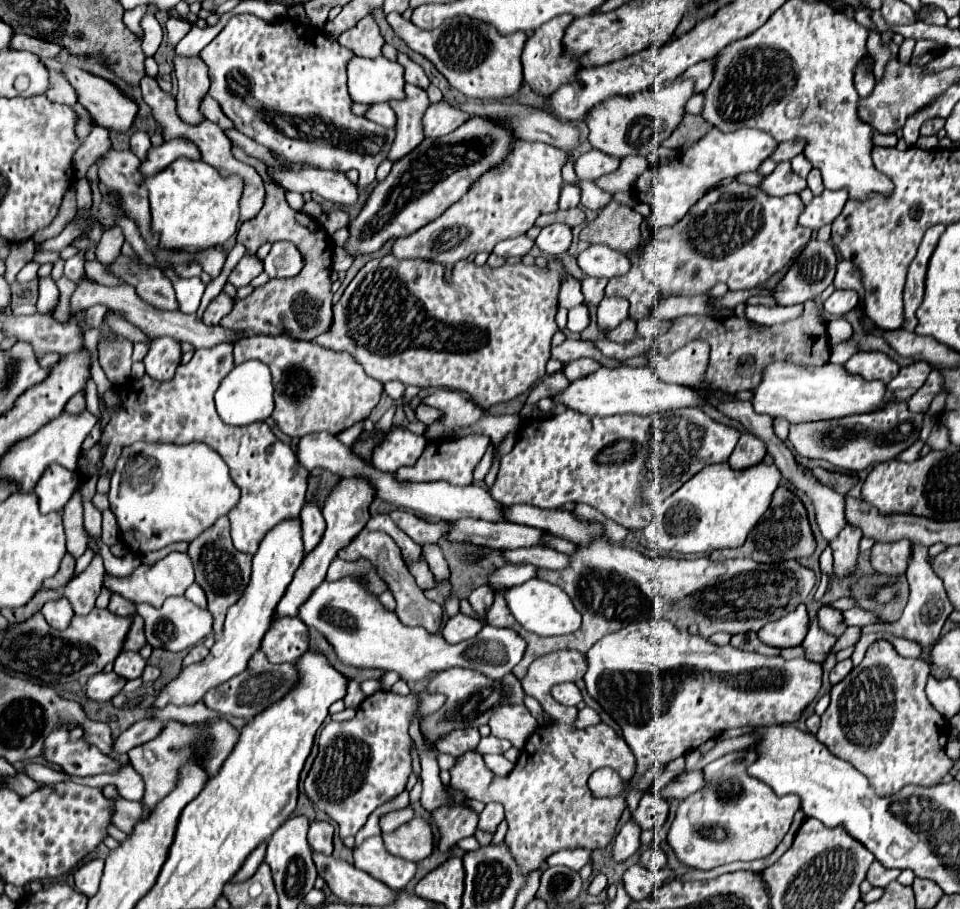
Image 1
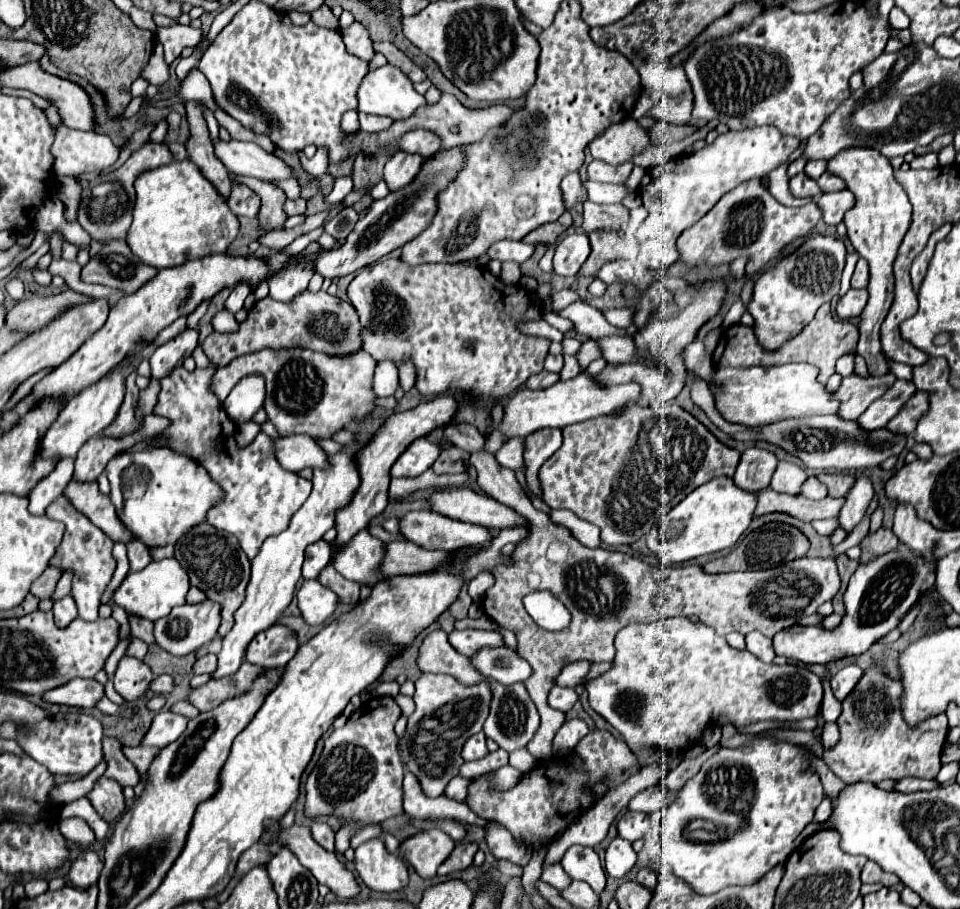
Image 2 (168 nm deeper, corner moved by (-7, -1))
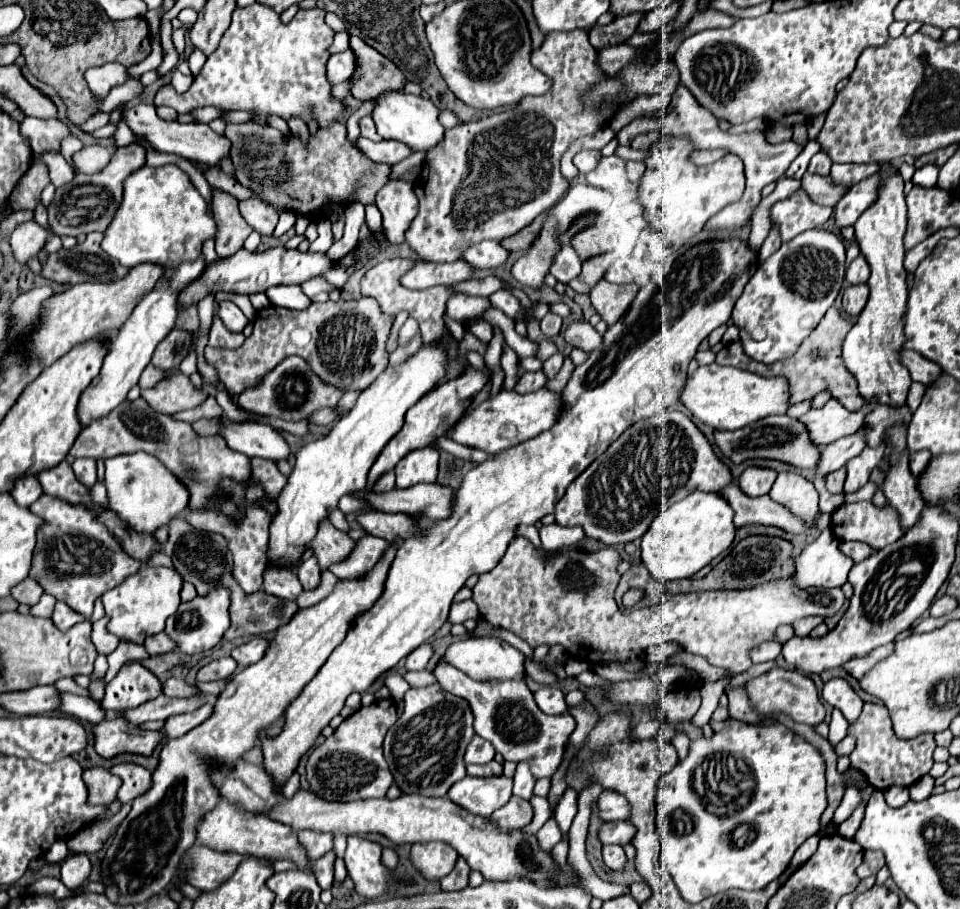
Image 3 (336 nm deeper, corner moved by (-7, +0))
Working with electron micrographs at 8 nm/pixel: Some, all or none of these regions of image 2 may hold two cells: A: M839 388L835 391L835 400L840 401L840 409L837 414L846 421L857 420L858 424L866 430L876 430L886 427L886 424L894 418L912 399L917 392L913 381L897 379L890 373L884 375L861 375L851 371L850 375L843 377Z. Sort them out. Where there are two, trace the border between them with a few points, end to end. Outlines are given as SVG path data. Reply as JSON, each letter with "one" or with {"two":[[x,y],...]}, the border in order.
{"A":{"two":[[896,378],[893,384],[857,419]]}}

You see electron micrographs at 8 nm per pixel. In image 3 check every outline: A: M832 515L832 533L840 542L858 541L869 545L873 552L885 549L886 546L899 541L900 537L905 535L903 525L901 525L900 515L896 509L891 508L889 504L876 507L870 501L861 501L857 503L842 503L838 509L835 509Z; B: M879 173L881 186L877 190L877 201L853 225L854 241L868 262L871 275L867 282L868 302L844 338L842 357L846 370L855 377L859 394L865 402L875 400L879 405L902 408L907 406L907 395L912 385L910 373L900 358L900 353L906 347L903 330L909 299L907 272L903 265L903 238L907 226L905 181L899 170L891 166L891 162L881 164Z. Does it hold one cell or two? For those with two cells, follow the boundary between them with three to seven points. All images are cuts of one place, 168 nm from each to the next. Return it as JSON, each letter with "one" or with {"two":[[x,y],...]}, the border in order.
{"A":"one","B":"one"}

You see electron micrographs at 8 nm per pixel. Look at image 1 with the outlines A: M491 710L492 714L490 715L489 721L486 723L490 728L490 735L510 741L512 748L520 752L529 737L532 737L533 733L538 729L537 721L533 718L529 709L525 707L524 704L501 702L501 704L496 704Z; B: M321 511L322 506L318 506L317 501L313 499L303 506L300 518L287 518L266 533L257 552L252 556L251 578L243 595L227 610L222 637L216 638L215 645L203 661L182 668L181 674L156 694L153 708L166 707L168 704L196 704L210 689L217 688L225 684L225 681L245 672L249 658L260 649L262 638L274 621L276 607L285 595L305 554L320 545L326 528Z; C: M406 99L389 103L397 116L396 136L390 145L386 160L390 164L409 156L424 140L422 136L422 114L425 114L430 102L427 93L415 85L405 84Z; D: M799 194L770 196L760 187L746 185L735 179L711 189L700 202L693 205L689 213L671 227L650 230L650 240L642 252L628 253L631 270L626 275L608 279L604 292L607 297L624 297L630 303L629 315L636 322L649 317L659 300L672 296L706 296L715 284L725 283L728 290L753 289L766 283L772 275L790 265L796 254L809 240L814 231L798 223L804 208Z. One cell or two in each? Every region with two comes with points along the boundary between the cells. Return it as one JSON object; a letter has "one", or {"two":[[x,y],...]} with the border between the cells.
{"A":"one","B":{"two":[[300,517],[301,539],[306,553]]},"C":"one","D":"one"}

